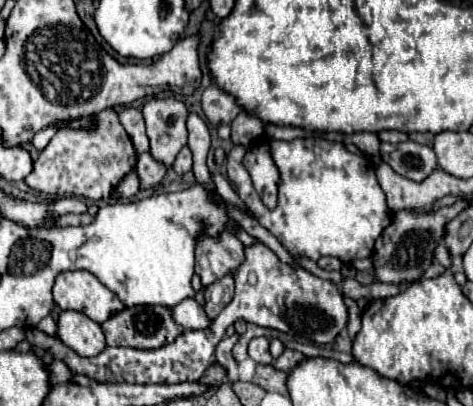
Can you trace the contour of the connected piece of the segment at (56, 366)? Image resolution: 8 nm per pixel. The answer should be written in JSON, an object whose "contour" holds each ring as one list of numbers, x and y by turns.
{"contour":[[53,361,49,365,49,371,51,371,51,385,69,383,75,377,75,373,71,373,71,369,67,369,65,361]]}

